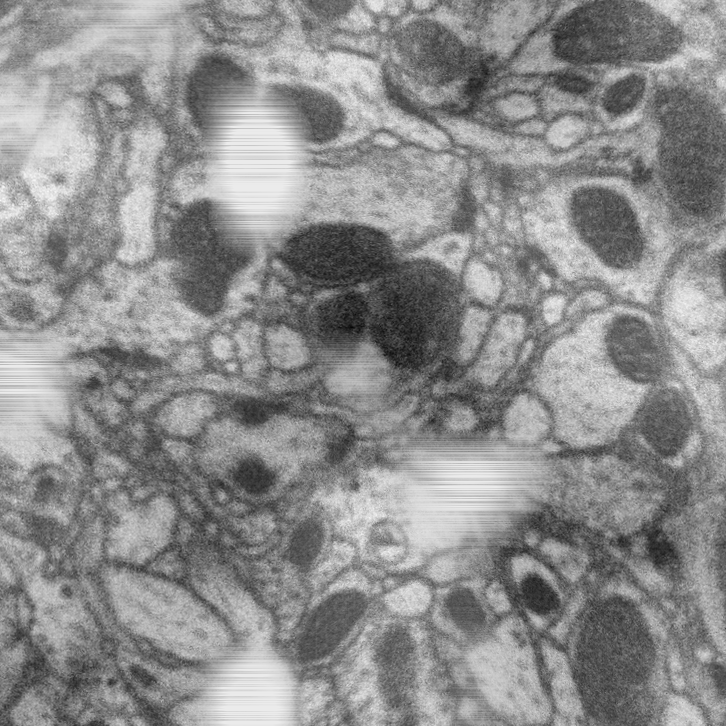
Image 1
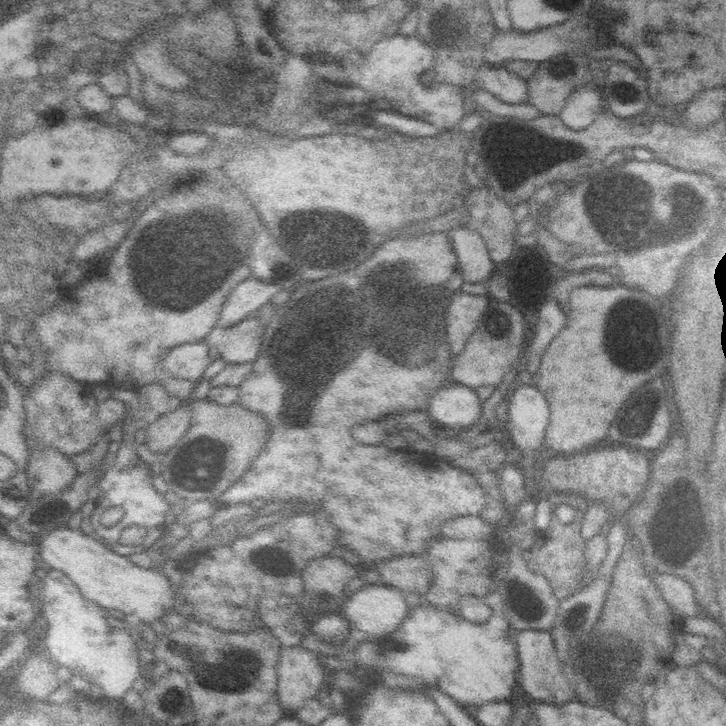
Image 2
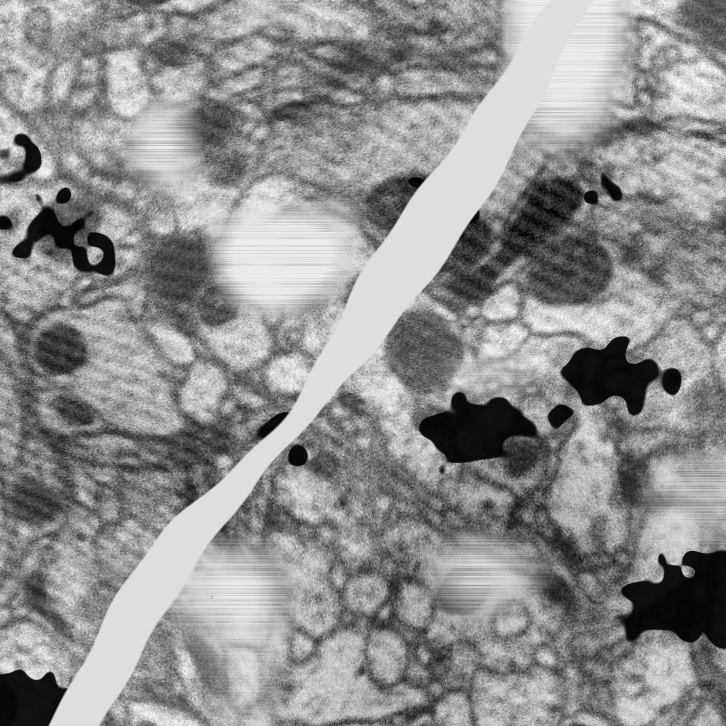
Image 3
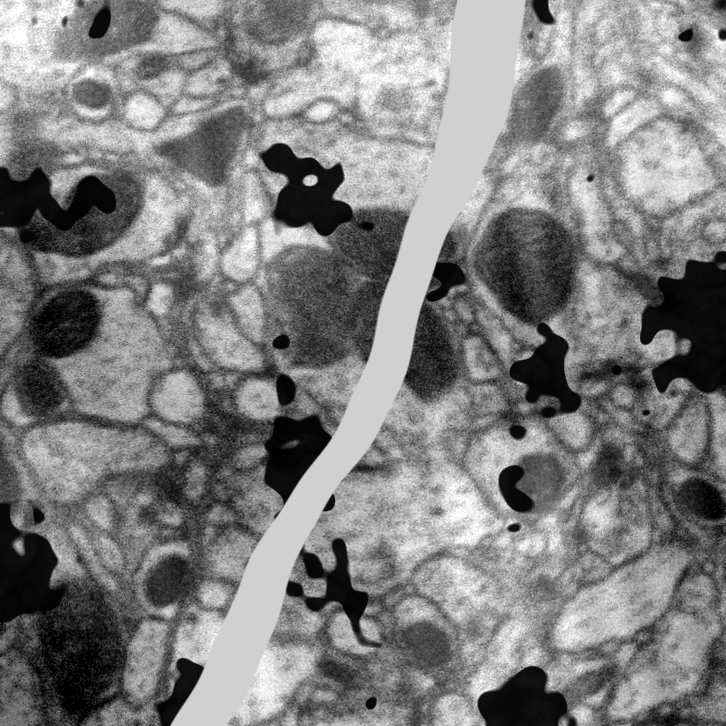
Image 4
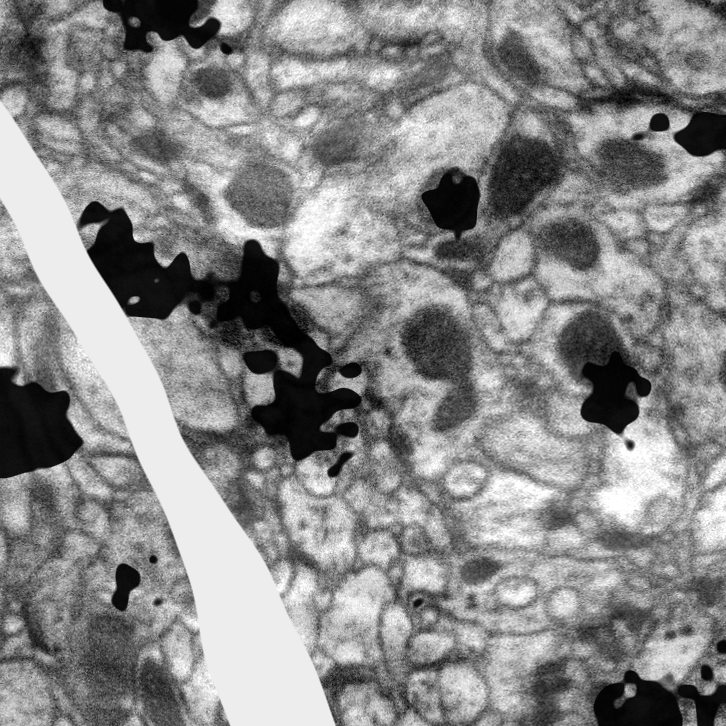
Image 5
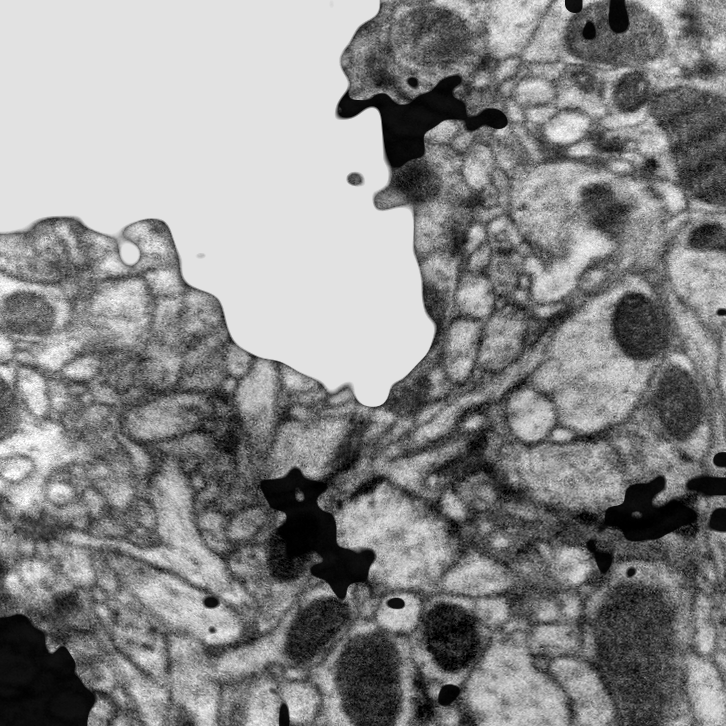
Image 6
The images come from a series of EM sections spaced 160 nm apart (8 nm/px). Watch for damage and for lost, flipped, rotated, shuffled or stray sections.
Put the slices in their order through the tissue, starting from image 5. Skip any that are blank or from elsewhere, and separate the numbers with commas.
5, 3, 2, 4, 1, 6

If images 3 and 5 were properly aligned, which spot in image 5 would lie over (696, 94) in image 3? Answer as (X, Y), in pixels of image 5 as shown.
(688, 68)

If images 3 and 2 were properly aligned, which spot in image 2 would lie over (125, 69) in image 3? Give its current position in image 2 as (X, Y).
(588, 76)

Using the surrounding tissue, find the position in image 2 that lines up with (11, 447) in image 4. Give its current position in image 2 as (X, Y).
(664, 479)

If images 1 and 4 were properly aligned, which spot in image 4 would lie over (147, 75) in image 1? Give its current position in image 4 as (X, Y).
(596, 88)

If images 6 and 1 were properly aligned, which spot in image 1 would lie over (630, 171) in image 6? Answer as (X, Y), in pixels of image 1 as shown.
(627, 186)

